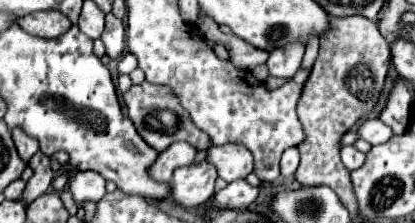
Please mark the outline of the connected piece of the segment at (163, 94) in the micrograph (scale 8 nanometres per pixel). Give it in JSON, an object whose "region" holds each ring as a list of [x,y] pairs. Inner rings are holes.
{"region":[[[143,81],[141,85],[133,85],[129,91],[125,91],[123,101],[127,107],[127,115],[133,121],[133,125],[137,127],[139,135],[145,139],[147,145],[157,149],[159,153],[177,141],[187,141],[197,149],[207,149],[211,145],[209,135],[205,135],[205,131],[201,131],[189,119],[189,113],[181,107],[177,95],[173,95],[173,91],[169,91],[169,87],[157,87],[157,85]],[[185,115],[187,115],[187,127],[185,127]]]}

